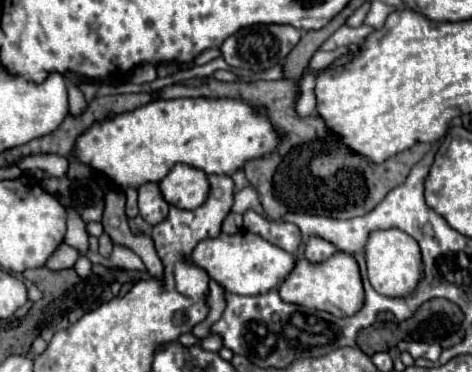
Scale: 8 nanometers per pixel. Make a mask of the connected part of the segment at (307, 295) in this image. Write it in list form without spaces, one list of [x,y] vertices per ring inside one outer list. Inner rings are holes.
[[[336,252],[332,258],[328,258],[322,264],[310,264],[308,260],[300,258],[296,262],[296,268],[290,272],[290,276],[280,284],[280,298],[284,302],[292,302],[306,308],[324,310],[332,316],[352,316],[364,306],[364,286],[358,262],[354,256]]]

